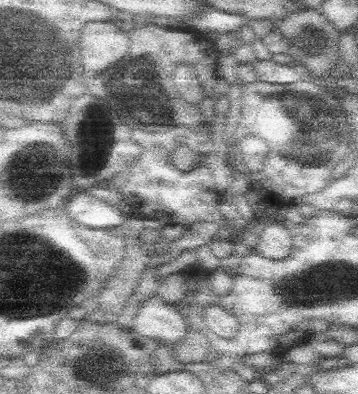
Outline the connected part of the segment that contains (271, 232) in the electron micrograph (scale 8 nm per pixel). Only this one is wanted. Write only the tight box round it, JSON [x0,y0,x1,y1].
[255,218,293,260]

